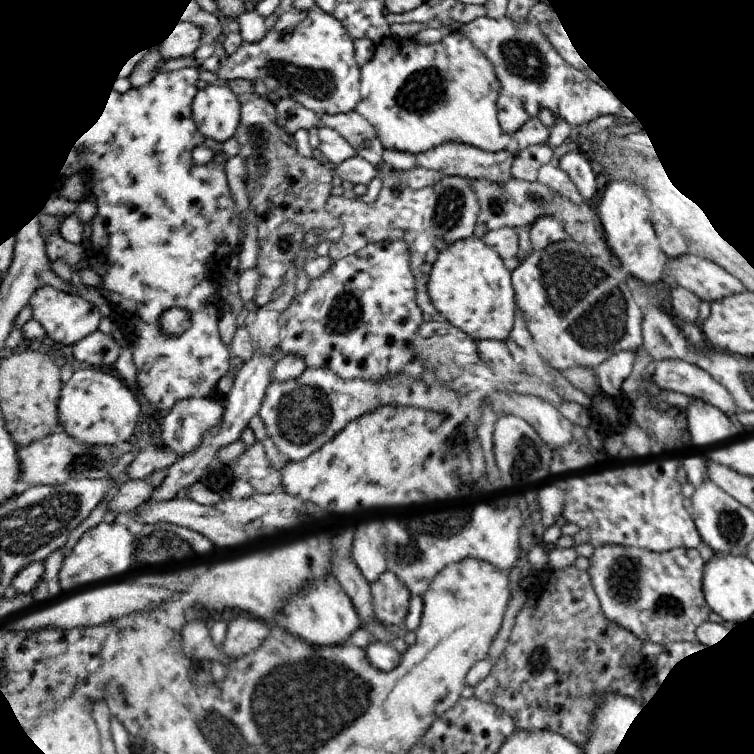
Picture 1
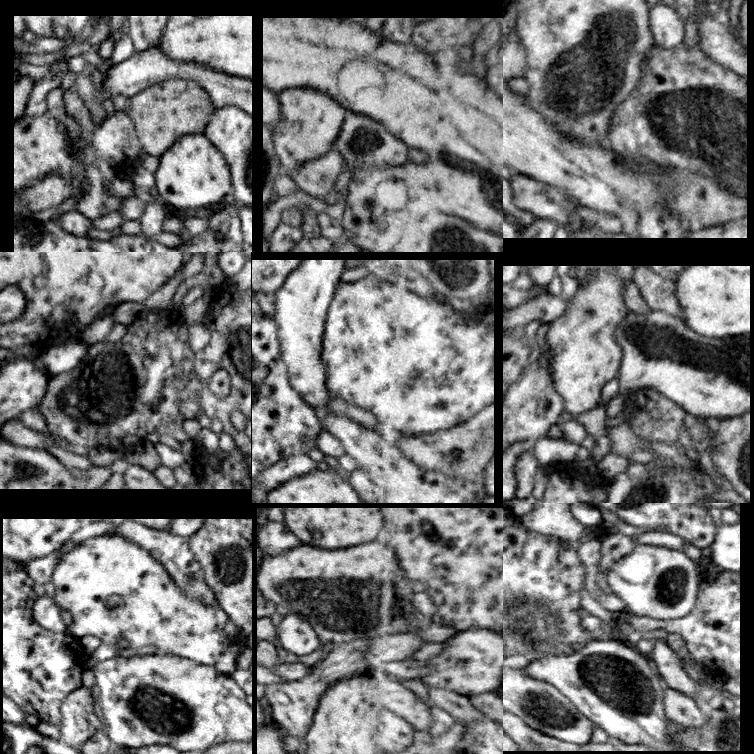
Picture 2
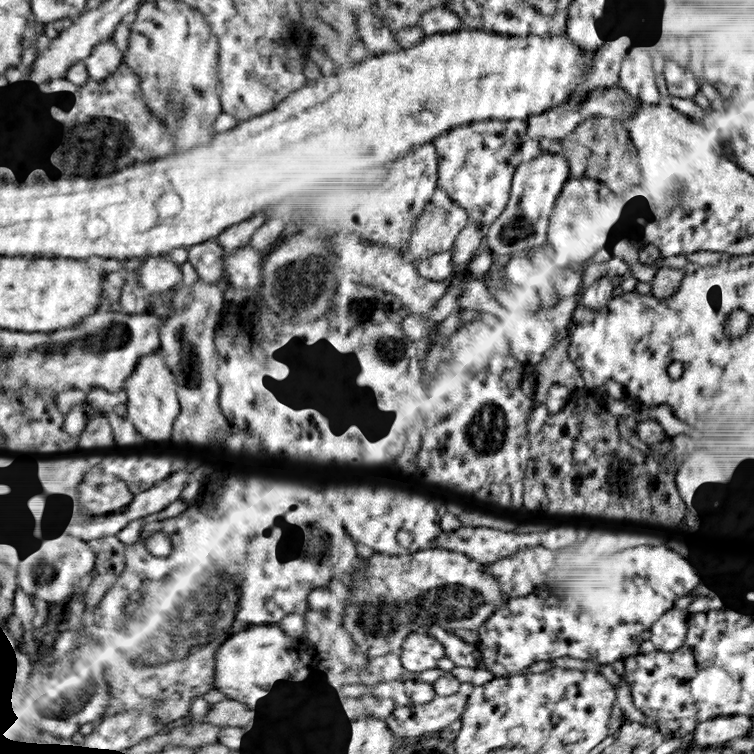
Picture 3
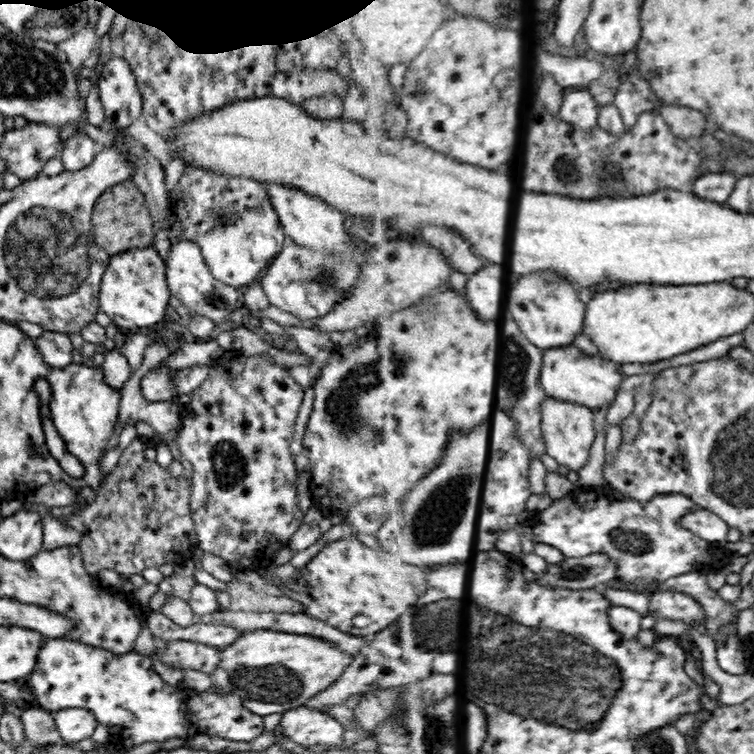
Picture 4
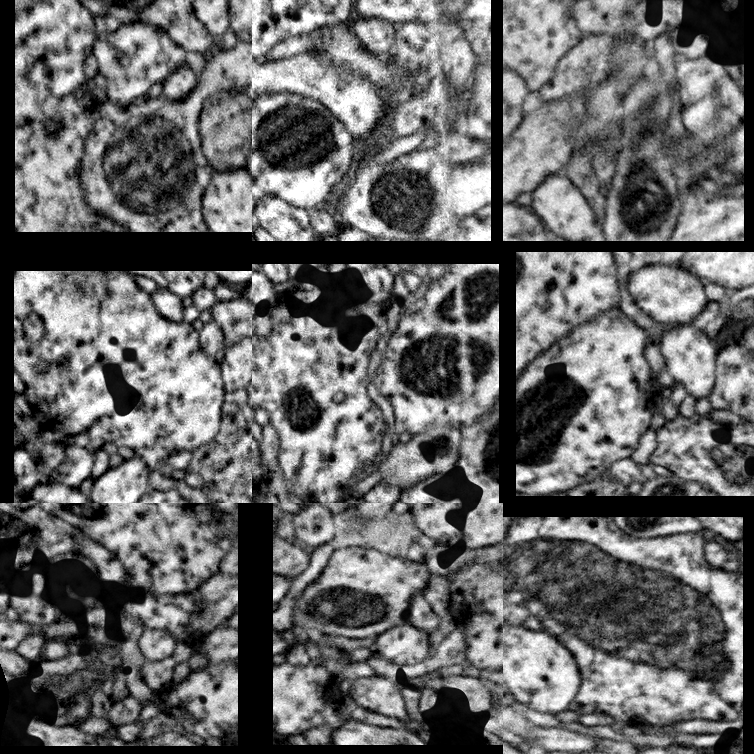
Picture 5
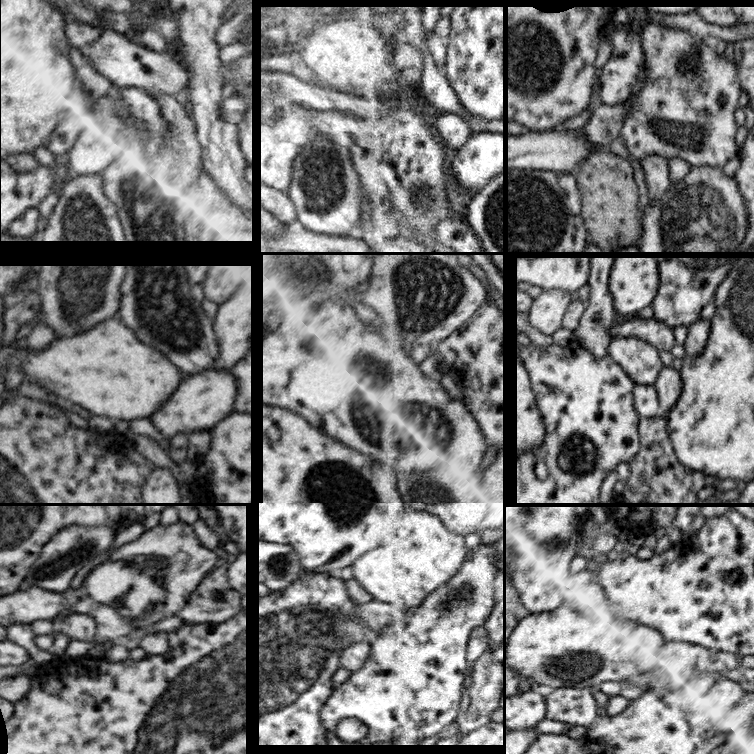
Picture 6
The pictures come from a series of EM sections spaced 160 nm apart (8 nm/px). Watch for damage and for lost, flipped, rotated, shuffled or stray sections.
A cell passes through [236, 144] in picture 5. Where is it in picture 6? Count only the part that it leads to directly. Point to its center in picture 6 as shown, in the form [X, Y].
[609, 192]

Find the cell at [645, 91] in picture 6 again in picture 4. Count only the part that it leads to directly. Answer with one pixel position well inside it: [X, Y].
[26, 151]

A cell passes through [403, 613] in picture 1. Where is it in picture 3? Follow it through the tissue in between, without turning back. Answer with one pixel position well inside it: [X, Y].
[206, 259]

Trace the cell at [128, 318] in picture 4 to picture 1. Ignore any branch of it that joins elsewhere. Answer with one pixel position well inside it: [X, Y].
[95, 407]

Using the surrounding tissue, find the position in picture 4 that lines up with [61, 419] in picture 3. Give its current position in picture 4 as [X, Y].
[654, 445]

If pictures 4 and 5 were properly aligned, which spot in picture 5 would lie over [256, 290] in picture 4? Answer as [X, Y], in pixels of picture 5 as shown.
[325, 208]

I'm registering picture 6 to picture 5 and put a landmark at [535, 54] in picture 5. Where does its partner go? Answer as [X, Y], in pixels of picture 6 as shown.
[279, 168]

